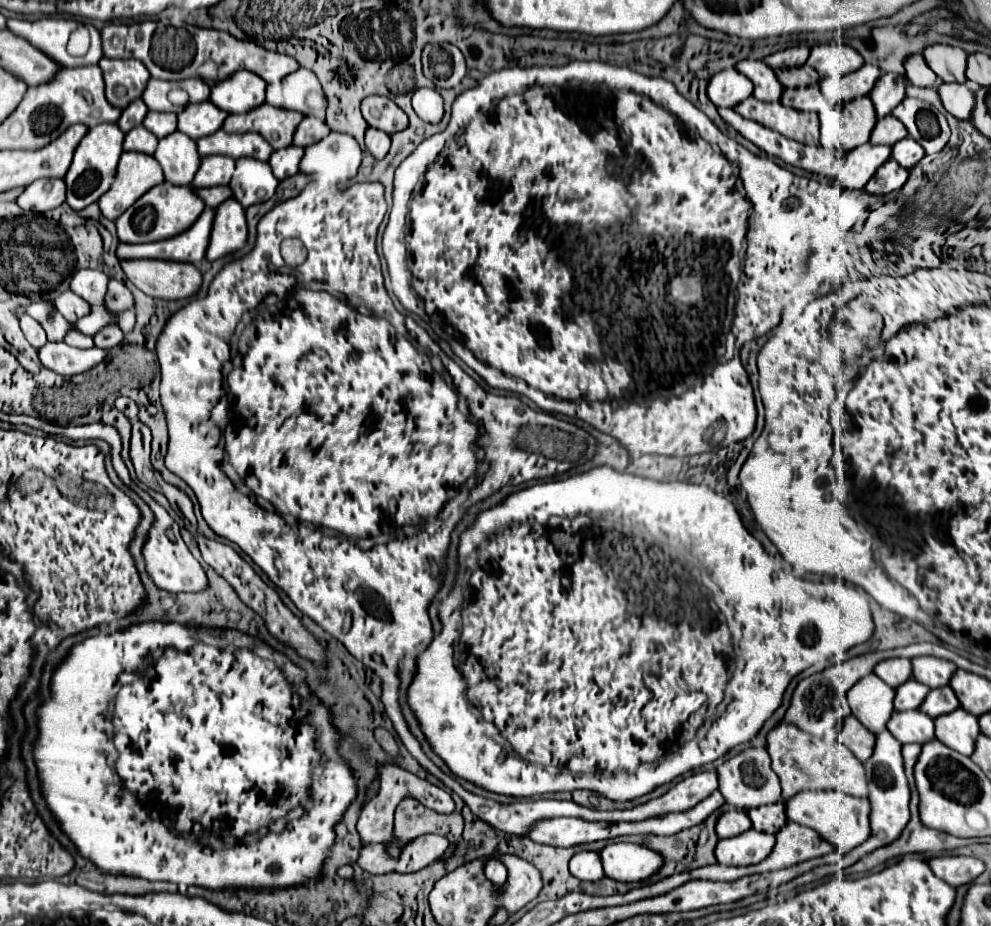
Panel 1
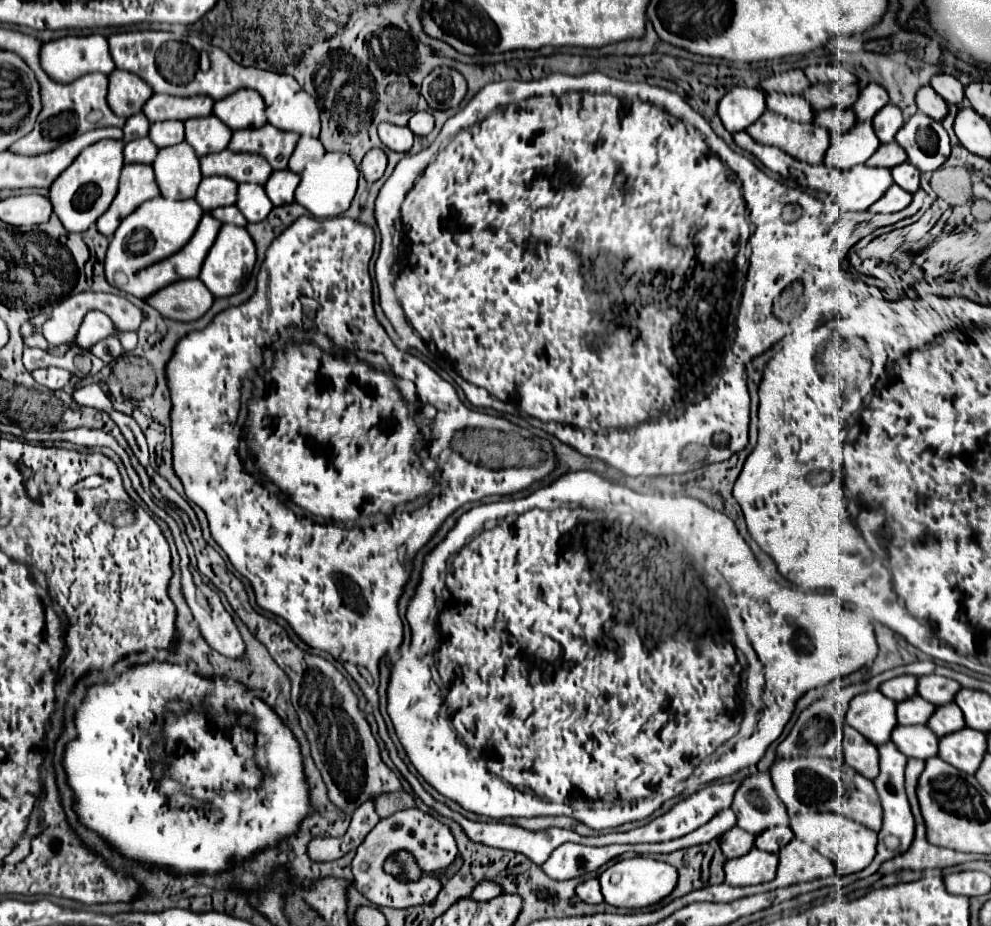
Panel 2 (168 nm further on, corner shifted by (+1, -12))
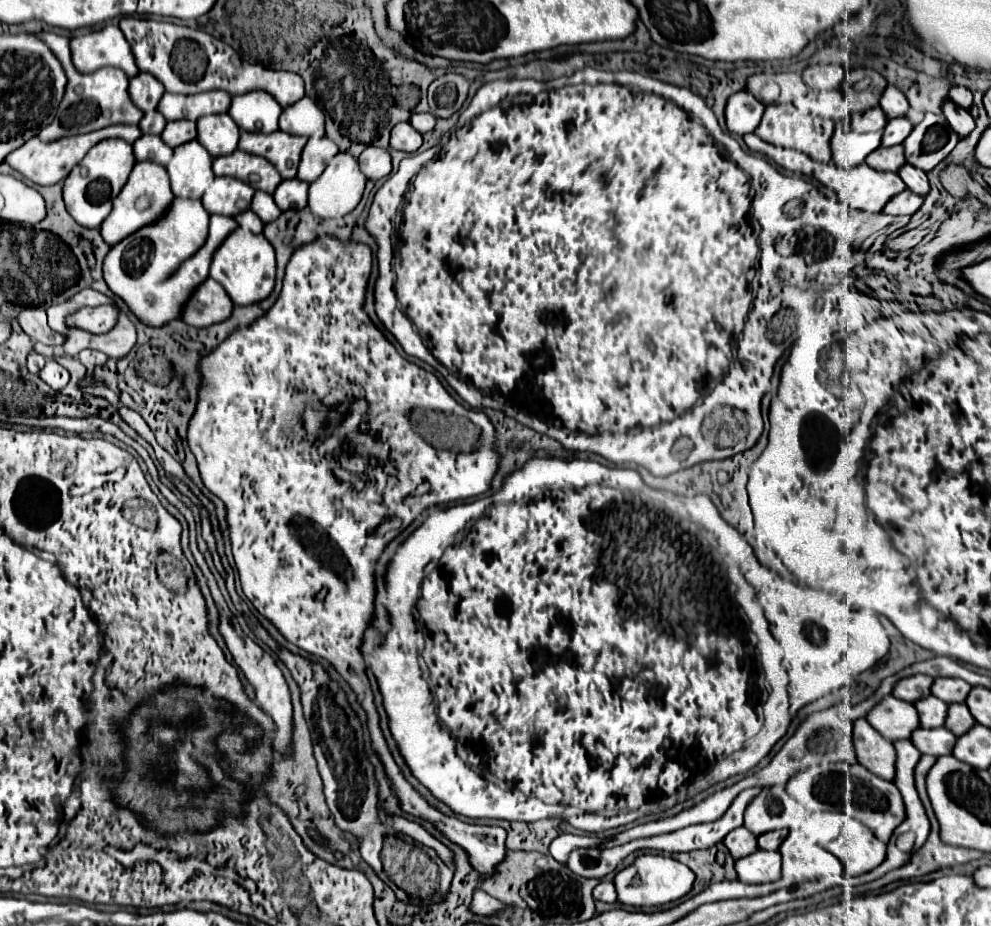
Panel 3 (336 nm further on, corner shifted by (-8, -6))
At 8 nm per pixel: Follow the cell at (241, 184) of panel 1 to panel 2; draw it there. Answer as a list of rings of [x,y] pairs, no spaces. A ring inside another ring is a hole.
[[[239,185],[237,189],[237,207],[245,215],[249,223],[263,221],[269,211],[273,209],[273,203],[269,201],[263,185]]]

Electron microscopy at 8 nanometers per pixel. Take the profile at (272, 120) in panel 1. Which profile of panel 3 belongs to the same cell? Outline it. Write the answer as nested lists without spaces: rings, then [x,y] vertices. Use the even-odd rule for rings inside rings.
[[[242,131],[238,149],[268,159],[278,169],[282,179],[294,179],[304,145],[306,137],[294,137],[284,131],[276,131],[270,135]]]

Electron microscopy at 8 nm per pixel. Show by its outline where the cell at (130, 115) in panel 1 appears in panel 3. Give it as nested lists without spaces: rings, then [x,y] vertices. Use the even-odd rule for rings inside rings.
[[[148,111],[142,121],[140,121],[140,129],[142,133],[154,133],[154,135],[160,135],[166,127],[166,119],[162,117],[162,113],[158,111]]]

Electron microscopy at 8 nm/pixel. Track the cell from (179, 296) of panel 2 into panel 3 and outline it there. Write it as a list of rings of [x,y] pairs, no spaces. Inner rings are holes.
[[[208,277],[186,303],[182,321],[190,323],[192,327],[210,327],[214,323],[222,323],[222,319],[228,319],[232,309],[234,303],[228,299],[228,293]]]

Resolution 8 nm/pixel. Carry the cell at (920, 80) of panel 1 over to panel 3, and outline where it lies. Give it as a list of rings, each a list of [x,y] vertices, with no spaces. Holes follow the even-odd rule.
[[[946,101],[946,105],[944,105],[944,115],[946,115],[950,127],[952,127],[960,137],[968,137],[970,131],[974,129],[974,119],[972,119],[972,115],[970,115],[966,109],[954,105],[952,101]]]

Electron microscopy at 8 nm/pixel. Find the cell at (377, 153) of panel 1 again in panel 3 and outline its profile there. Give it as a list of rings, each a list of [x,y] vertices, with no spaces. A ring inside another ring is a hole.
[[[368,147],[360,157],[358,157],[360,169],[366,175],[366,179],[382,179],[386,175],[390,175],[392,171],[392,163],[390,163],[390,153],[378,147]]]

